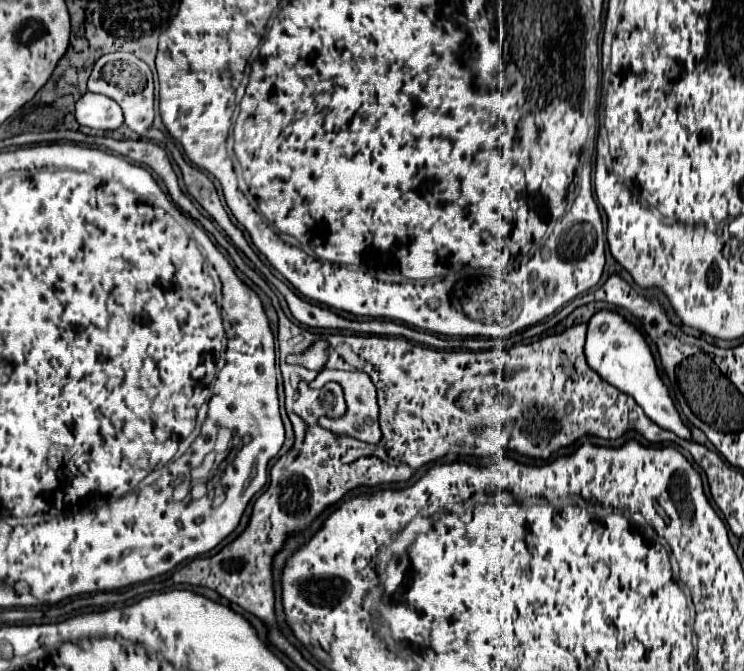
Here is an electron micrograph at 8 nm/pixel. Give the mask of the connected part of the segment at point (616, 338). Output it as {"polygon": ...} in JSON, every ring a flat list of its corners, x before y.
{"polygon":[[614,310,596,312,588,322,586,360,608,384,630,394,650,420,654,420,658,426,674,432,682,440,692,440,690,426,684,424,684,420,680,418,680,414,674,406,674,400,658,372,658,366,656,366,656,360,652,356,646,336,632,322,624,320,624,316,620,316]]}

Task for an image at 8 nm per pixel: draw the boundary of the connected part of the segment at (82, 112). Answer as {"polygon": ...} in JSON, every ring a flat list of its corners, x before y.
{"polygon":[[86,92,76,102,76,120,80,126,88,126,94,130,116,130,122,126,124,116,122,110,112,98]]}

